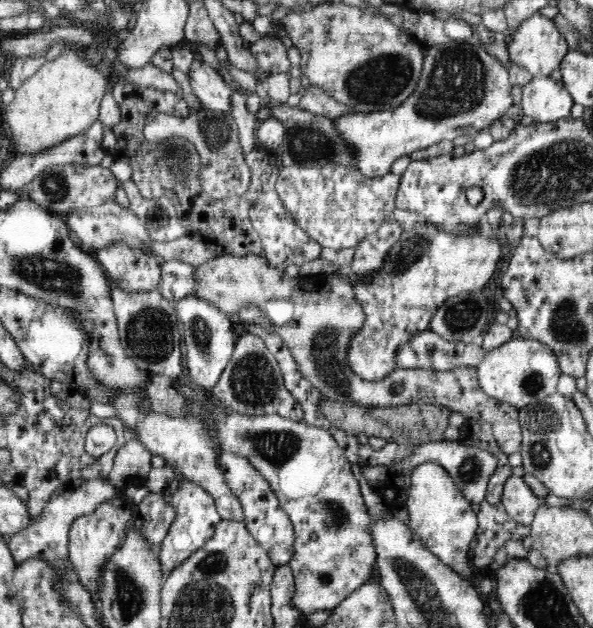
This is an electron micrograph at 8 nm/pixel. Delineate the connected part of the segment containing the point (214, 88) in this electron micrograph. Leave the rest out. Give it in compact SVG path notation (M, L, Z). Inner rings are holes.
M195 59L189 69L192 92L200 100L202 107L232 115L232 89L223 76L203 60Z

